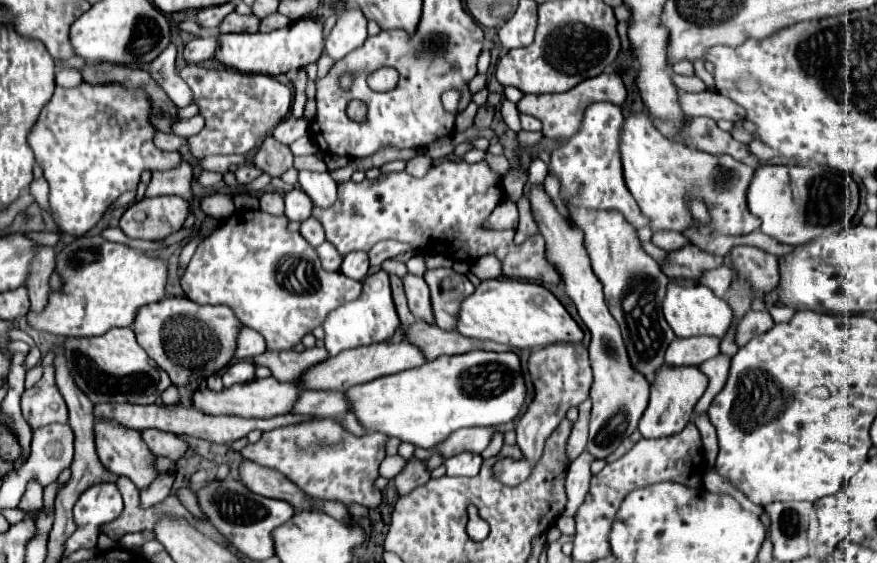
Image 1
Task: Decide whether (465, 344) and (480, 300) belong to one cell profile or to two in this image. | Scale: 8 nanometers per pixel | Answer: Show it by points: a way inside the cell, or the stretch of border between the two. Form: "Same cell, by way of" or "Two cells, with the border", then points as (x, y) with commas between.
Two cells, with the border (455, 330), (465, 337), (482, 339), (483, 341), (496, 341), (497, 343), (510, 345), (515, 350)

